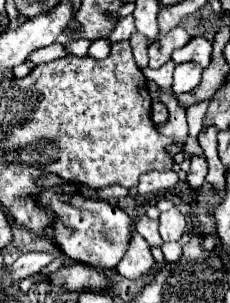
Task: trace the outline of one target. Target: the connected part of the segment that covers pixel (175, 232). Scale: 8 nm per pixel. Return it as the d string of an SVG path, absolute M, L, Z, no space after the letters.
M176 208L160 214L160 236L164 242L180 240L184 232L186 232L186 220Z

